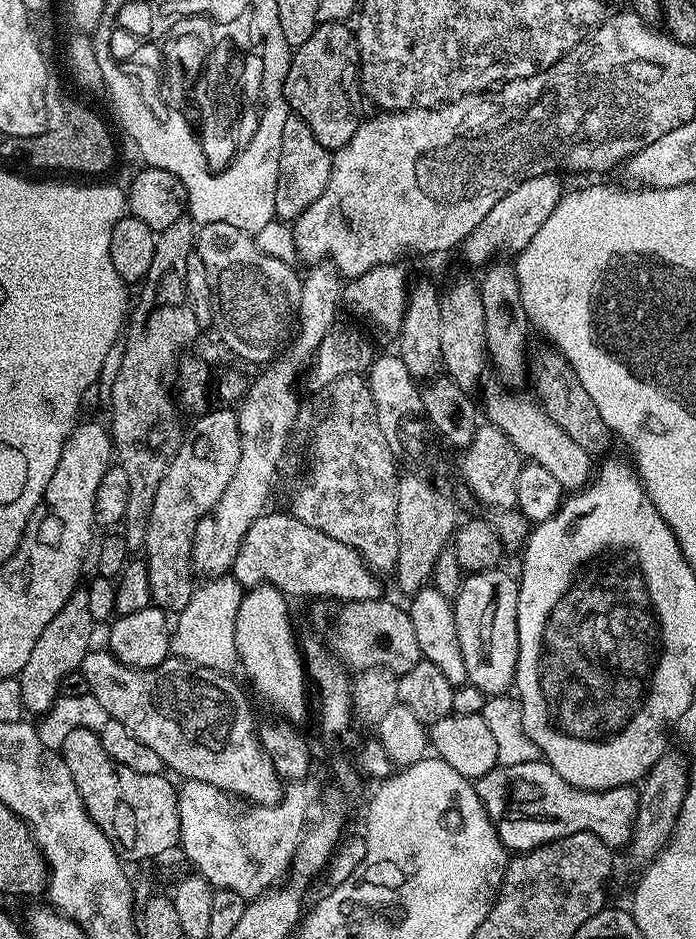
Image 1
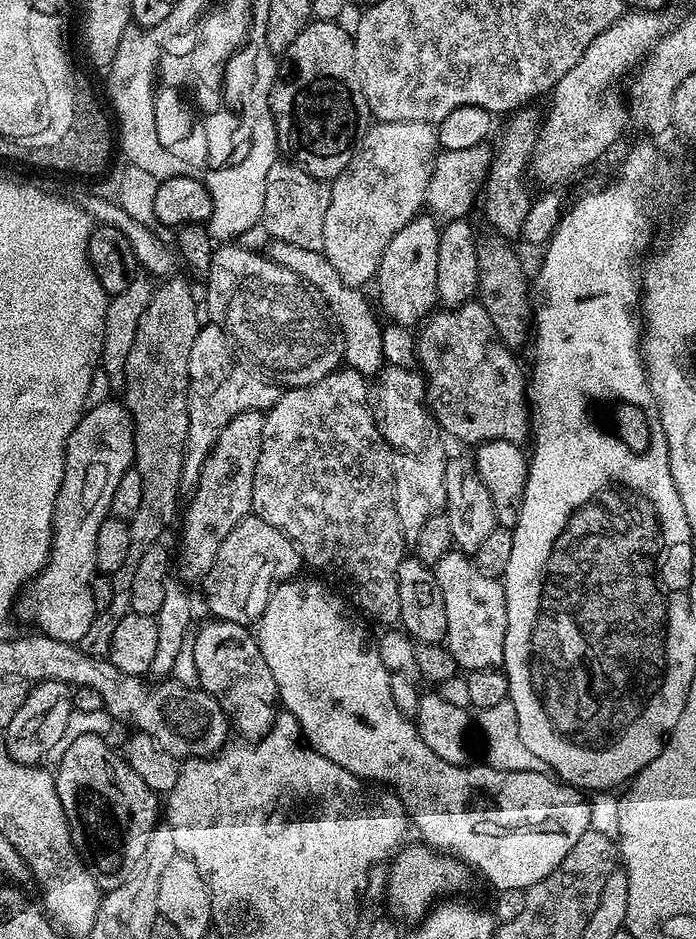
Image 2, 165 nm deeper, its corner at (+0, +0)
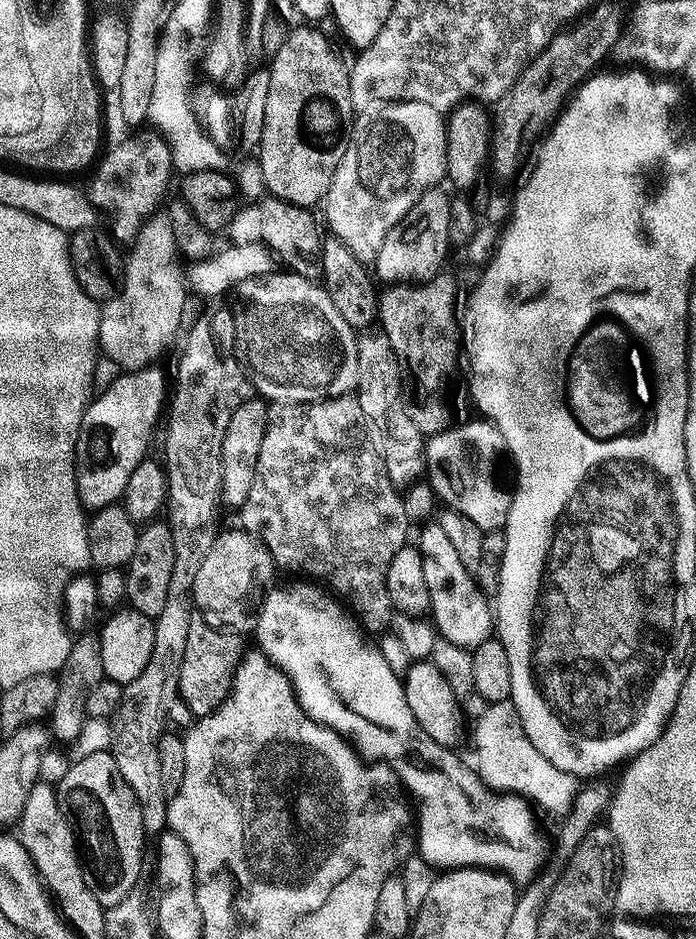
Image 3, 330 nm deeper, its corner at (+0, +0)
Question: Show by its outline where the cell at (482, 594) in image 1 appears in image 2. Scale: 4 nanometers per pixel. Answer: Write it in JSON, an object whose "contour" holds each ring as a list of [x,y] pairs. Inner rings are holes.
{"contour":[[[459,550],[447,552],[437,562],[434,571],[438,586],[442,586],[442,598],[446,602],[446,647],[457,669],[470,673],[474,670],[500,668],[504,662],[504,643],[508,629],[503,583],[497,577],[478,570],[475,563]]]}

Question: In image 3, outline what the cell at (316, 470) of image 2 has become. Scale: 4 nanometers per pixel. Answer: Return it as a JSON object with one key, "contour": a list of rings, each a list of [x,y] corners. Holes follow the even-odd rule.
{"contour":[[[339,395],[333,400],[320,400],[317,404],[312,405],[273,403],[269,407],[266,438],[262,438],[262,450],[258,450],[258,466],[254,470],[254,483],[250,485],[250,494],[246,494],[246,502],[239,505],[238,508],[238,512],[240,512],[238,524],[241,529],[263,544],[265,550],[272,556],[272,561],[277,569],[285,568],[288,572],[297,572],[300,575],[297,577],[307,578],[309,581],[323,586],[329,593],[335,594],[347,605],[352,615],[369,633],[376,632],[375,634],[378,634],[391,625],[394,620],[394,609],[390,602],[390,594],[386,590],[386,570],[390,566],[390,558],[394,558],[394,554],[398,554],[398,550],[402,550],[409,543],[410,519],[406,514],[403,495],[386,474],[381,449],[378,447],[377,441],[375,444],[371,434],[368,433],[368,424],[364,421],[366,409],[355,395]]]}

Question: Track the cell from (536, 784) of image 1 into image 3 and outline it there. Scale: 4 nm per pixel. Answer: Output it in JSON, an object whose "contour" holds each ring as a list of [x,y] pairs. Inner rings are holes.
{"contour":[[[312,582],[296,583],[300,584],[284,584],[281,588],[272,586],[264,592],[263,599],[260,601],[258,611],[254,616],[254,626],[256,624],[256,640],[260,643],[257,644],[259,651],[265,652],[270,658],[270,662],[276,664],[287,674],[288,680],[291,681],[296,691],[296,696],[300,699],[300,705],[304,713],[314,718],[320,724],[325,724],[327,728],[334,729],[341,736],[351,741],[361,756],[372,762],[383,761],[389,768],[393,768],[396,771],[396,777],[400,779],[401,785],[407,789],[410,796],[410,791],[412,791],[413,797],[411,796],[411,799],[414,801],[414,804],[414,799],[416,799],[417,805],[415,804],[415,807],[418,809],[418,852],[429,864],[433,866],[441,864],[444,870],[457,868],[501,870],[504,874],[511,877],[517,885],[523,886],[527,884],[529,880],[533,879],[541,871],[542,865],[540,863],[544,860],[544,840],[536,833],[536,820],[532,817],[531,810],[528,809],[531,807],[515,794],[495,794],[490,791],[480,781],[480,777],[475,771],[472,771],[470,768],[468,770],[460,762],[459,758],[455,756],[457,753],[453,749],[446,746],[438,746],[438,742],[434,742],[434,738],[430,738],[430,734],[426,734],[426,730],[422,730],[422,726],[418,726],[418,718],[414,718],[410,706],[406,706],[403,679],[397,675],[397,672],[390,670],[390,666],[386,666],[386,658],[382,658],[379,647],[375,643],[368,644],[367,638],[369,639],[369,637],[362,631],[361,625],[351,611],[339,599],[329,595],[323,587],[317,586]]]}

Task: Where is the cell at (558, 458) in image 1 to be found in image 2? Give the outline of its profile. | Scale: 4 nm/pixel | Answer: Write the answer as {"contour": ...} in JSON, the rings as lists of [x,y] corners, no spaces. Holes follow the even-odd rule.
{"contour":[[[478,302],[459,304],[457,308],[436,310],[419,325],[415,333],[416,358],[426,377],[426,399],[432,417],[440,426],[441,433],[453,436],[464,444],[479,446],[490,440],[505,440],[523,445],[530,436],[530,409],[526,399],[526,376],[520,373],[513,349],[502,342],[490,314]]]}

